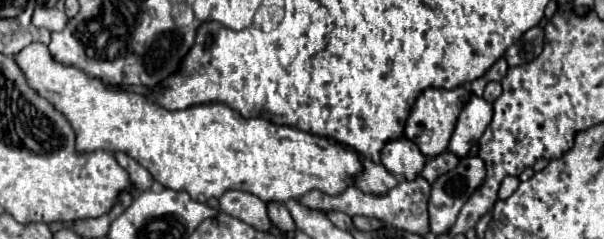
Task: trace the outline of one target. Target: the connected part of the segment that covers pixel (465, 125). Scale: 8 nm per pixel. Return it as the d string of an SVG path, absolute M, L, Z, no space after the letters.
M472 95L458 117L454 135L450 139L450 151L456 153L458 157L468 155L472 145L482 137L482 131L488 127L490 119L492 119L492 105L486 99Z

